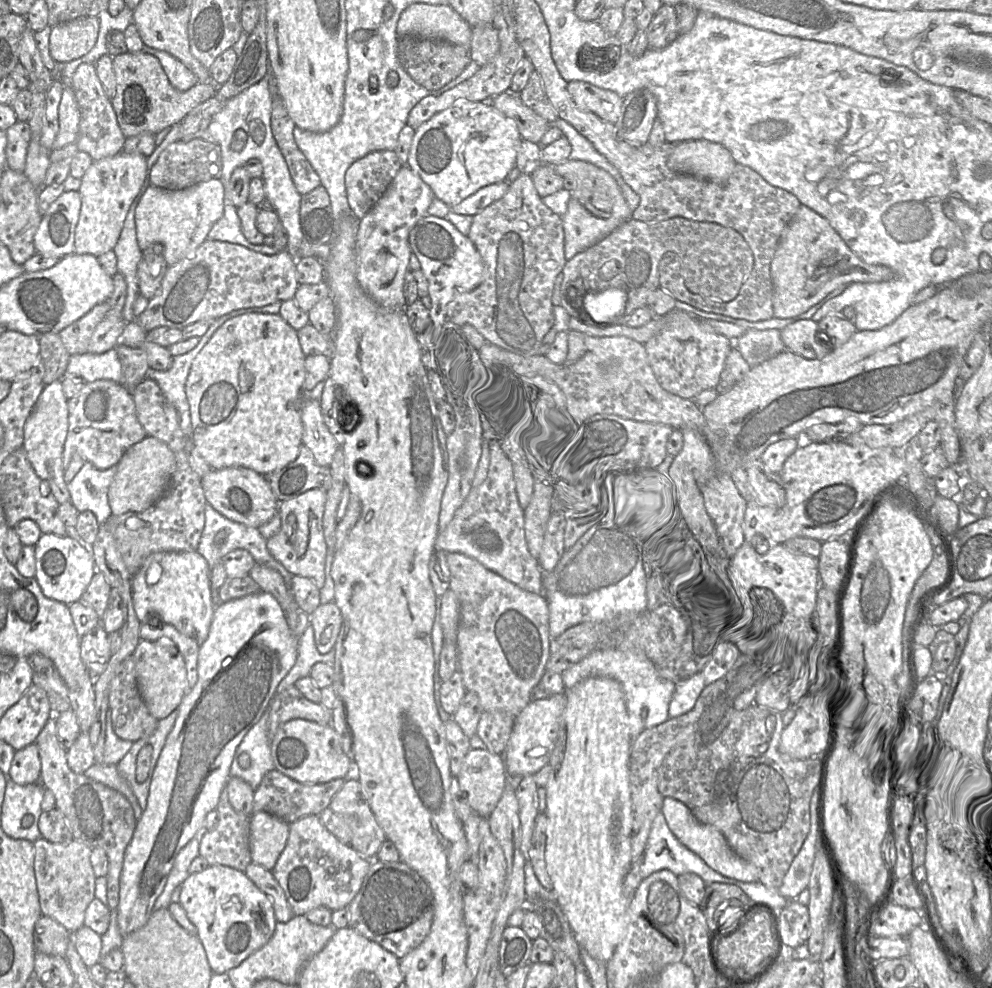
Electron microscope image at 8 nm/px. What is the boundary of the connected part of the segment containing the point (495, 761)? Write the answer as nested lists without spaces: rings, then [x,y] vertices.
[[[470,749],[456,780],[473,813],[488,818],[506,787],[503,758],[487,749]]]

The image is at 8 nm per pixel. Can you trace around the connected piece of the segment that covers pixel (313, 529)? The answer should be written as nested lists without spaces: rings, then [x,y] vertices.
[[[313,488],[296,498],[278,504],[281,519],[280,530],[267,540],[267,550],[293,575],[311,579],[318,589],[325,583],[326,542],[324,540],[322,518],[326,492]]]

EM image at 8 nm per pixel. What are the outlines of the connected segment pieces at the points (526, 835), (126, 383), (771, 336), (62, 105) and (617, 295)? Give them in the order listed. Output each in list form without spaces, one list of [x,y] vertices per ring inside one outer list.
[[[534,775],[521,778],[515,789],[519,804],[519,819],[521,822],[521,850],[528,859],[528,851],[532,846],[532,835],[535,819],[539,813],[538,786]]]
[[[118,343],[114,347],[117,351],[123,374],[123,386],[132,392],[145,379],[149,364],[147,354],[141,347],[129,347]]]
[[[747,329],[746,332],[733,341],[735,347],[742,352],[748,365],[755,367],[757,362],[775,355],[783,348],[780,330]]]
[[[63,85],[58,107],[58,132],[51,150],[75,143],[79,126],[79,110],[70,85]]]
[[[621,289],[587,292],[582,299],[582,311],[594,324],[609,326],[611,321],[622,315],[626,302],[627,294]]]

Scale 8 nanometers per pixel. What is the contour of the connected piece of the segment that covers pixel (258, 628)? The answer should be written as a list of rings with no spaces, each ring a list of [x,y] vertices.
[[[264,591],[215,607],[208,637],[199,650],[197,683],[187,690],[177,708],[178,716],[154,770],[147,806],[137,821],[132,840],[124,854],[117,907],[117,923],[122,935],[138,930],[147,923],[177,854],[205,830],[205,817],[216,809],[221,792],[231,777],[230,768],[237,747],[261,719],[279,684],[296,662],[299,639],[310,624],[309,615],[303,611],[298,612],[298,620],[293,633],[279,602],[272,594]]]

